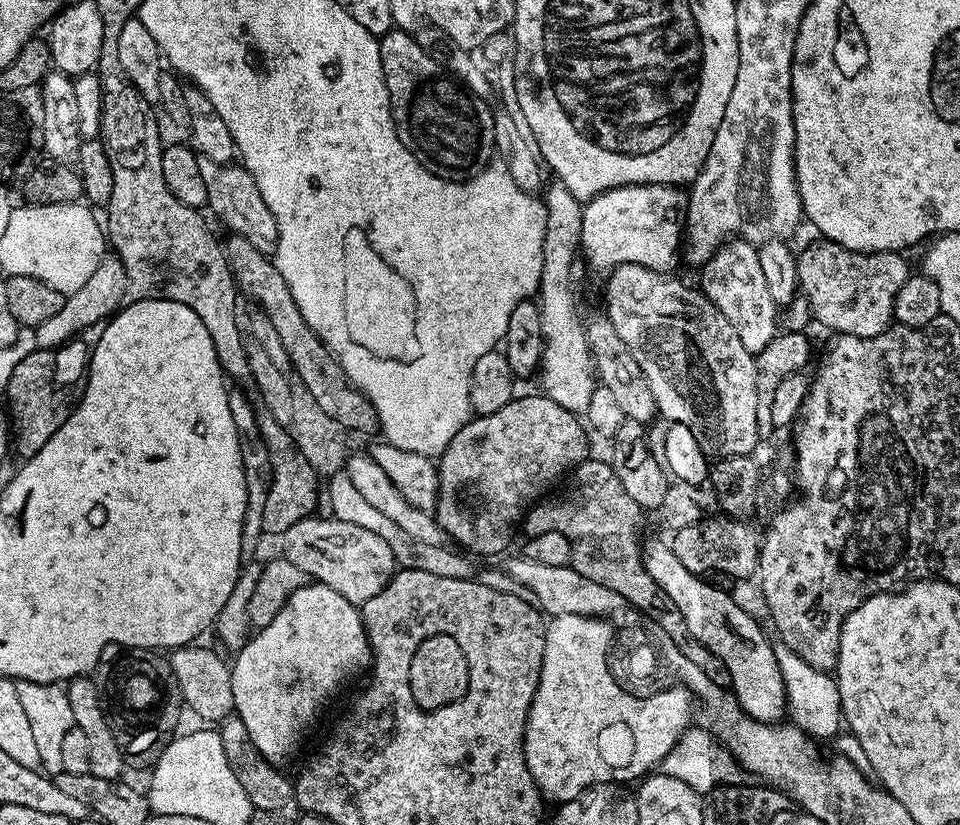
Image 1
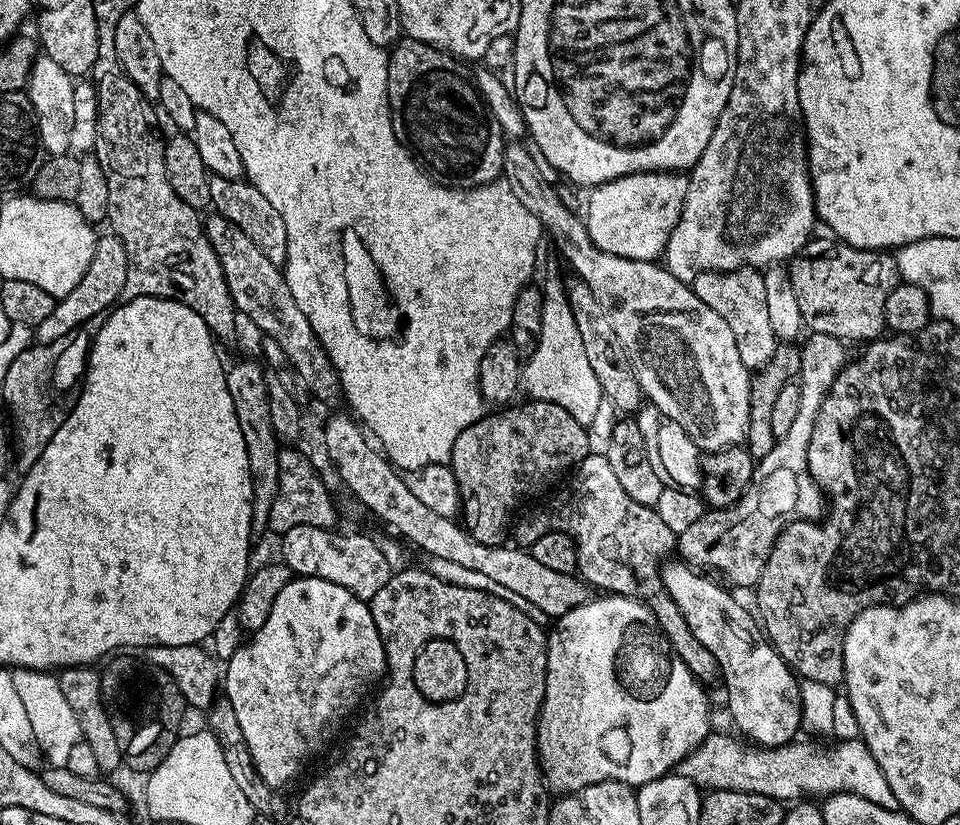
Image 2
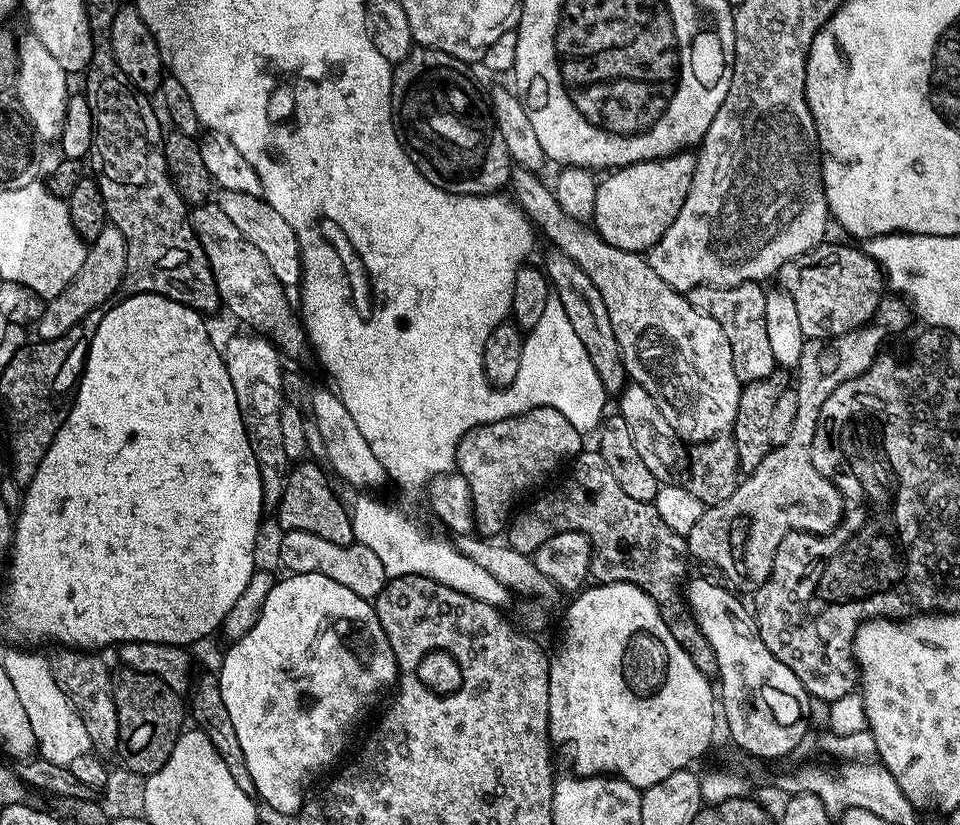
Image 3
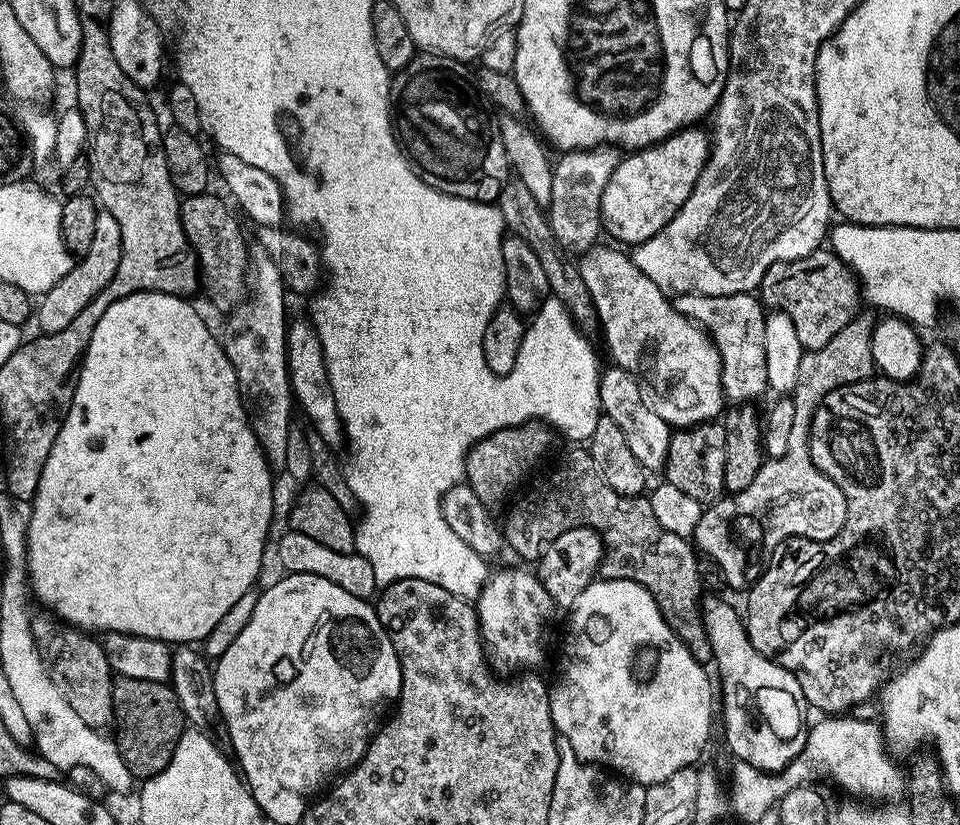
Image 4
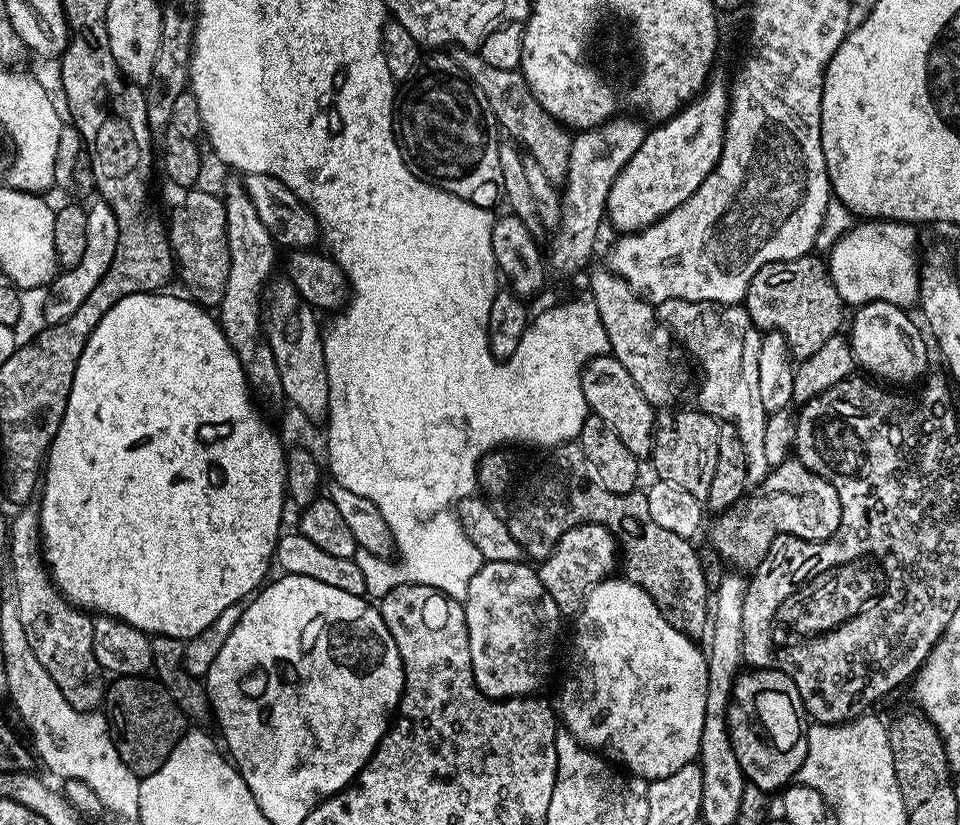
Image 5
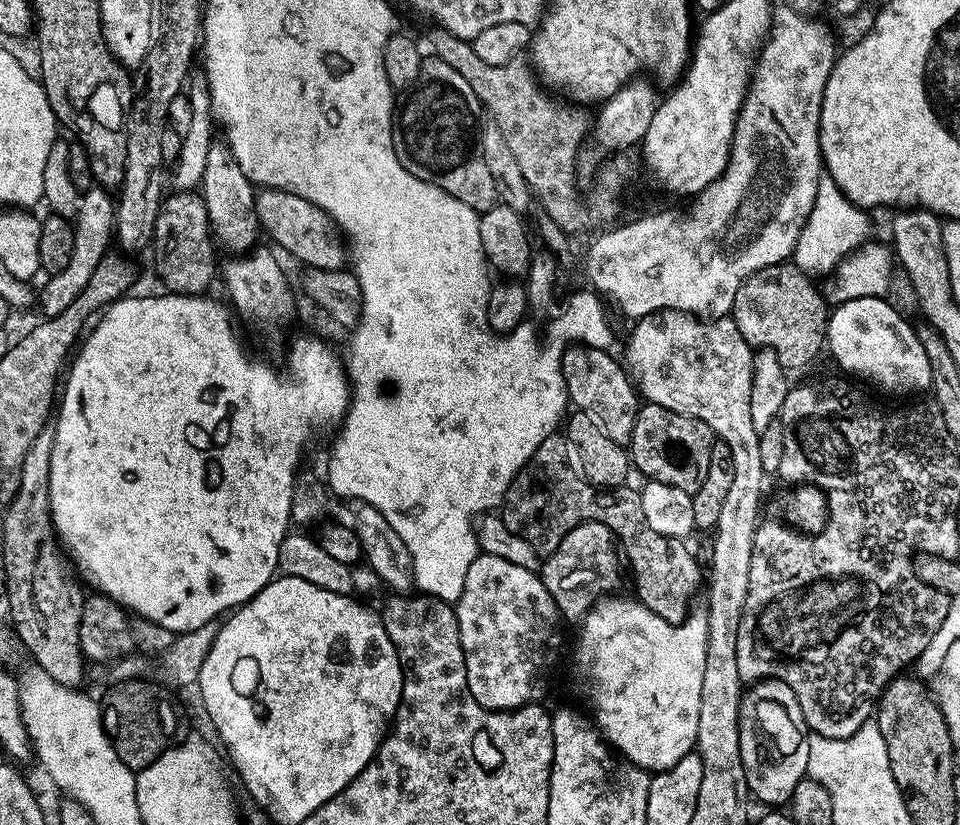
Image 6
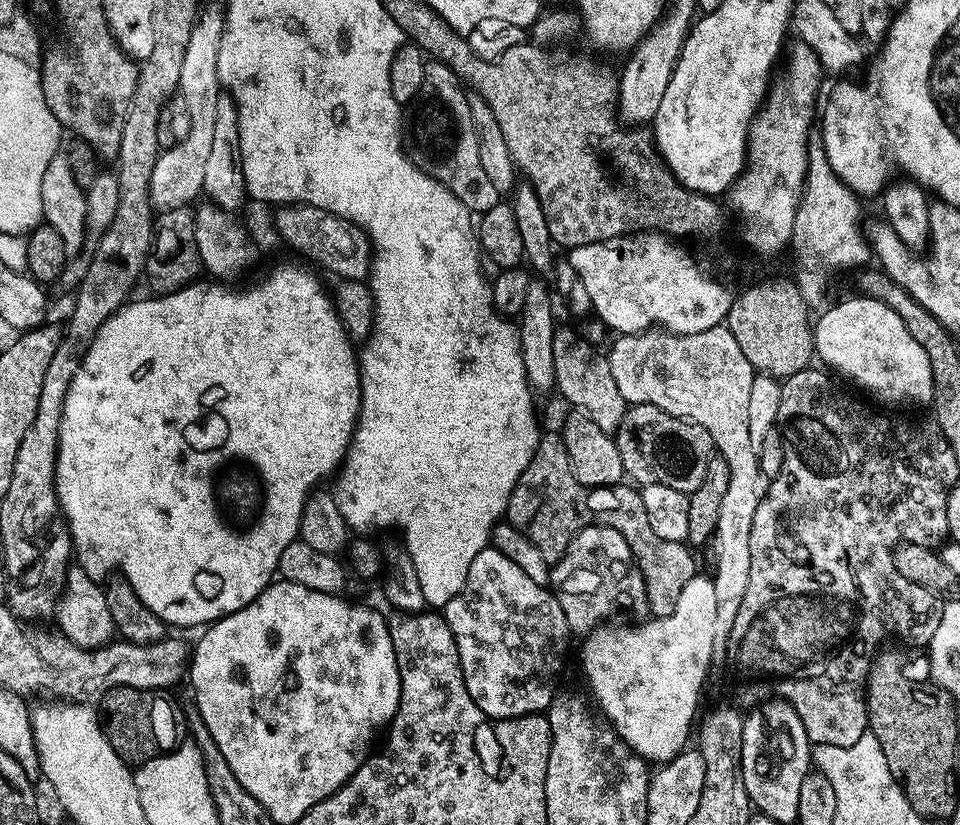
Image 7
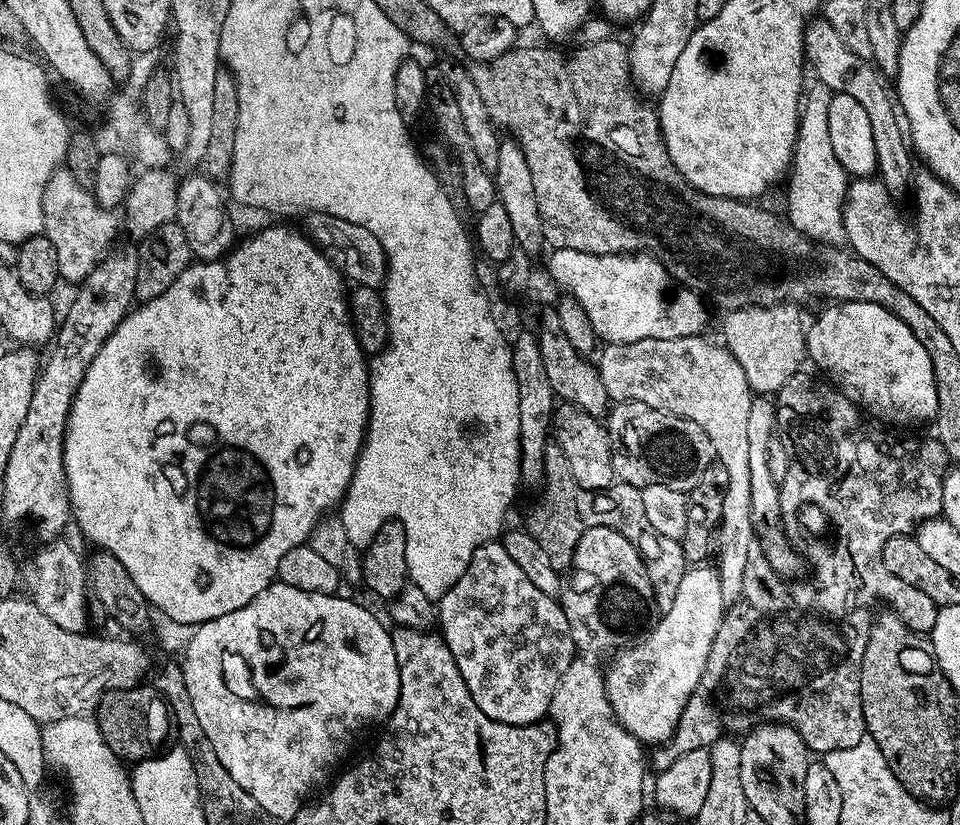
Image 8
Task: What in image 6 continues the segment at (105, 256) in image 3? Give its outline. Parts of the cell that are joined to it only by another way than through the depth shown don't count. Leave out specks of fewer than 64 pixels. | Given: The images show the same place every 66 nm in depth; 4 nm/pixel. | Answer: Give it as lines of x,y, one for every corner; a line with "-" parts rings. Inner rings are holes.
93,186
86,190
79,197
76,205
76,215
74,217
74,254
70,254
70,262
66,262
66,270
53,272
47,277
44,289
38,292
38,304
44,311
45,317
57,316
66,310
86,290
90,282
90,274
98,270
98,262
102,262
104,257
109,255
114,244
114,233
116,231
116,200
113,193
107,188

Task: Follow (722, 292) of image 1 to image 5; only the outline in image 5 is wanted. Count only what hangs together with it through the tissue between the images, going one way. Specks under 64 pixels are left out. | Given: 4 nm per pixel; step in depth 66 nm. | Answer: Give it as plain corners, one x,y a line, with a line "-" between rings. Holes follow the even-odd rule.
662,300
655,305
654,311
661,325
667,326
677,337
684,339
686,347
692,351
694,359
700,363
704,371
704,381
700,384
700,393
696,400
699,411
708,416
715,416
717,420
736,430
740,439
740,450
744,454
744,466
749,481
763,481
770,469
766,462
766,413
762,406
762,398
758,398
758,350
760,349
761,329
753,324
752,319
743,306
720,306
715,304
699,304
689,300

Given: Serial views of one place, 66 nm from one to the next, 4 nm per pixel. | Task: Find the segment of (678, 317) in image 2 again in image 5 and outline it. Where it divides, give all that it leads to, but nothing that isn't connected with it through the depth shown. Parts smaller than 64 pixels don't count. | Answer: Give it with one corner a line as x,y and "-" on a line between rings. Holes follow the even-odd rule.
604,266
593,274
590,293
597,303
599,317
606,328
611,355
622,362
622,366
626,366
630,378
634,378
649,404
675,405
672,403
676,400
676,368
668,357
668,347
671,346
673,337
667,327
658,326
653,305
637,296
636,291
621,276
613,274

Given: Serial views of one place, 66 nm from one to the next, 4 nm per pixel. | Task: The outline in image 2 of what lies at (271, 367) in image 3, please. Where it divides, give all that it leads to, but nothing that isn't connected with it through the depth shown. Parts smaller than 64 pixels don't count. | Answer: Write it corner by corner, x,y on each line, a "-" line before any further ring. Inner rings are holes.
240,360
227,369
226,390
230,390
232,412
238,414
238,426
242,426
242,439
246,441
246,458
250,458
250,478
254,490
252,503
252,526
256,530
267,529
270,506
278,494
278,458
282,441
276,437
274,422
270,422
268,380
265,369
252,360

